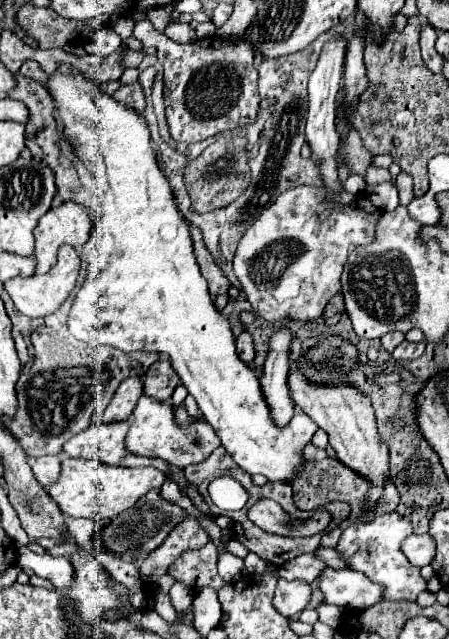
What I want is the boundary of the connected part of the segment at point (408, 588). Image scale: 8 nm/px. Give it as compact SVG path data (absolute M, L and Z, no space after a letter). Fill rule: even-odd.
M391 512L377 516L365 524L351 524L343 532L337 548L343 554L343 558L347 558L353 570L363 572L373 582L381 582L385 586L385 600L415 600L417 594L425 590L427 582L421 578L419 568L411 566L411 562L407 562L407 558L401 552L401 540L407 538L411 532L411 522L399 516L397 512Z

